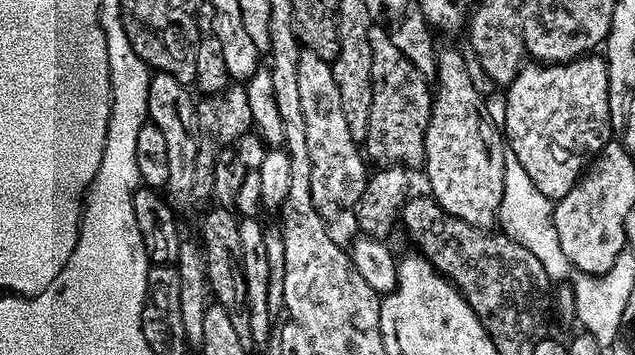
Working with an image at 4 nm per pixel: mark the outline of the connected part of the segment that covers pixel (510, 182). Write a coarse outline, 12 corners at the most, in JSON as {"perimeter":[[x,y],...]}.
{"perimeter":[[504,151],[498,225],[546,267],[570,273],[538,191],[514,151]]}

